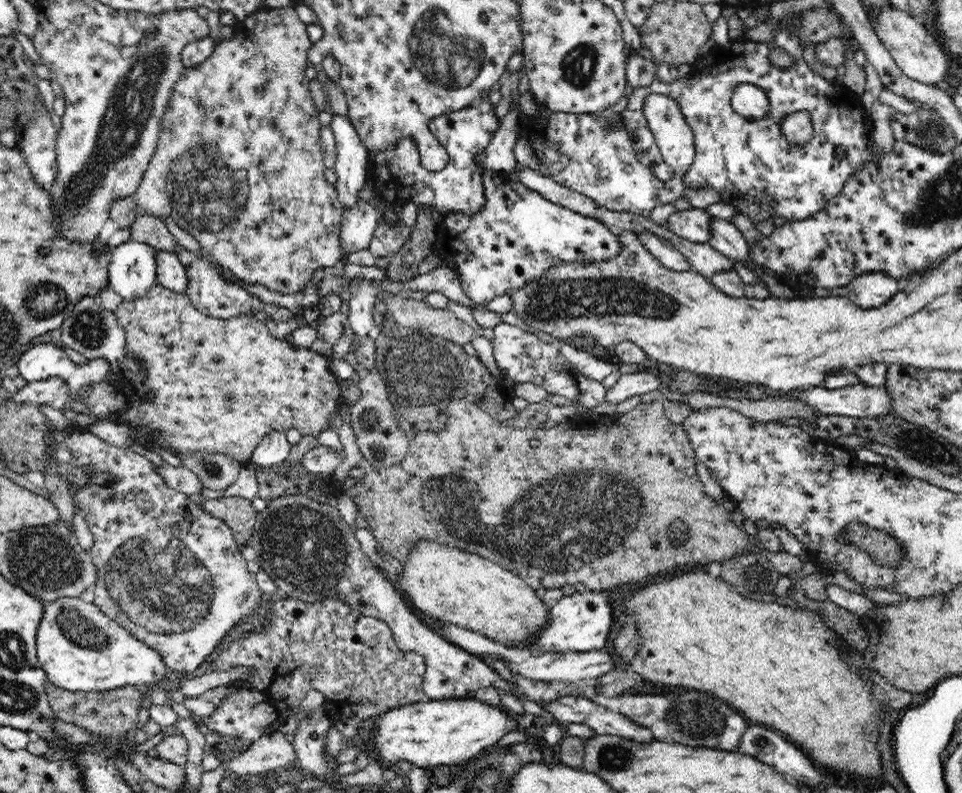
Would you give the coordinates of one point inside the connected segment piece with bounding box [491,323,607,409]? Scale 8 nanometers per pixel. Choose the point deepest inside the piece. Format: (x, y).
(522, 356)

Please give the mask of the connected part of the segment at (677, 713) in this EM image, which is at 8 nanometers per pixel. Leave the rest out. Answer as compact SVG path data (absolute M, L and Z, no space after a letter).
M688 687L688 691L673 700L670 710L666 712L664 720L668 725L668 738L680 744L697 747L720 748L720 750L735 750L740 742L740 736L749 726L742 714L730 706L724 698L714 696L706 690L695 690Z

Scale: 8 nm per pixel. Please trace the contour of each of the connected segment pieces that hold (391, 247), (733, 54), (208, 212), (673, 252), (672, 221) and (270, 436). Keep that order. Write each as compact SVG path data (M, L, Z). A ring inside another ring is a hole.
M380 220L376 225L376 232L369 244L369 250L375 258L398 254L399 250L411 240L411 228L406 226L388 226Z
M794 14L788 19L775 21L774 44L794 58L794 64L786 70L776 68L770 60L766 60L768 48L762 46L762 42L734 42L730 46L716 44L710 53L695 61L694 74L670 83L657 79L647 88L631 89L620 124L635 150L638 163L649 168L660 181L670 180L674 174L663 160L643 111L650 94L672 98L692 129L695 158L688 172L682 175L685 186L694 189L710 186L718 190L722 194L720 202L734 206L738 213L748 216L756 224L776 216L792 221L815 215L832 197L840 194L852 172L878 162L867 109L854 94L850 94L850 102L844 102L842 92L847 89L844 84L828 82L810 69L804 58L802 43L792 33L792 21L798 17L799 14ZM746 83L760 88L768 96L769 109L764 117L750 119L731 106L735 89L739 84ZM800 111L810 114L811 137L804 143L790 143L782 131L782 122ZM836 146L847 149L847 155L842 160L837 160L834 155Z
M294 6L272 9L264 7L239 23L242 26L234 31L232 40L224 40L222 44L216 45L215 52L212 52L210 58L196 67L186 68L176 80L172 95L164 110L164 116L161 118L157 148L135 192L138 197L137 204L139 210L145 212L144 214L172 218L180 228L198 240L201 249L212 260L217 261L222 268L231 270L236 278L246 283L264 284L266 288L274 292L296 294L309 286L312 275L318 270L324 267L339 266L343 258L339 235L340 222L342 222L341 202L334 184L324 177L325 165L322 149L320 149L319 113L309 90L311 80L304 72L309 62L307 55L313 43L308 37L307 25L300 19Z
M634 232L640 244L644 245L650 254L666 268L674 271L690 271L690 261L668 239L650 234L649 232Z
M692 207L673 212L664 224L665 230L677 236L688 239L693 243L706 244L709 236L709 221L713 216L706 209Z
M271 430L254 449L250 462L261 467L280 464L287 458L290 447L286 433Z

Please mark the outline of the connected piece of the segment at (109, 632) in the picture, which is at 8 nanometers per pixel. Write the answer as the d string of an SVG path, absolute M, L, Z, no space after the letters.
M64 597L43 603L43 609L43 618L36 638L36 651L47 680L58 688L82 692L116 691L122 687L152 685L172 675L163 663L160 653L137 640L94 603L86 603L80 597Z

